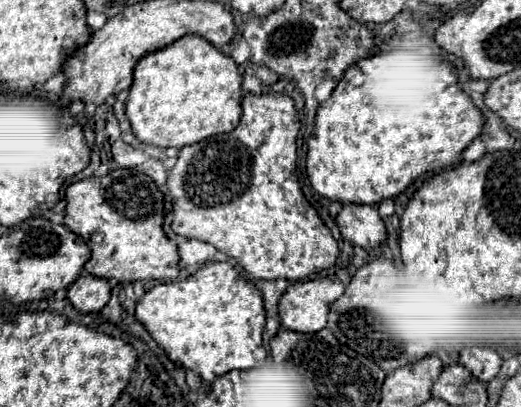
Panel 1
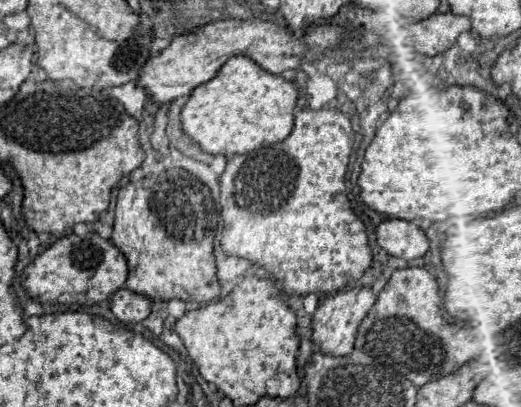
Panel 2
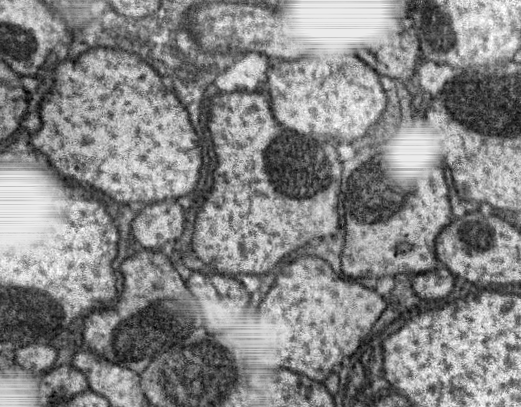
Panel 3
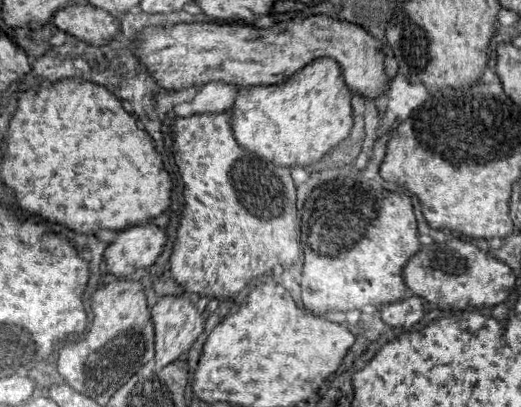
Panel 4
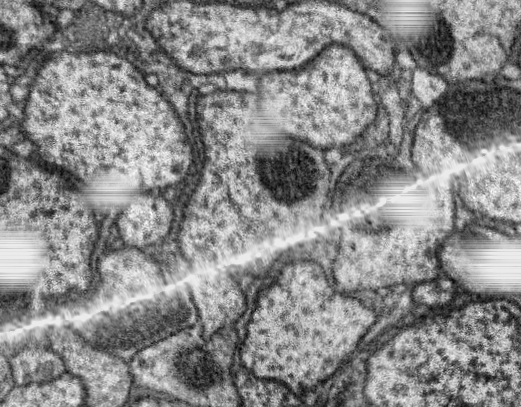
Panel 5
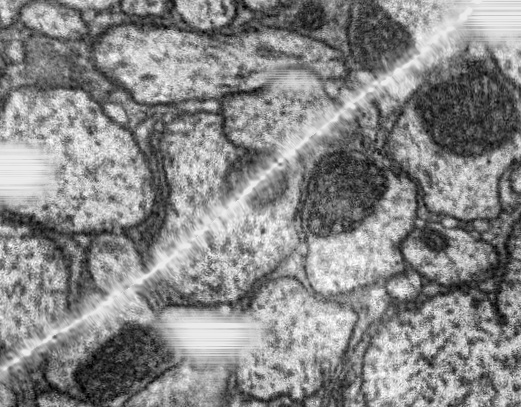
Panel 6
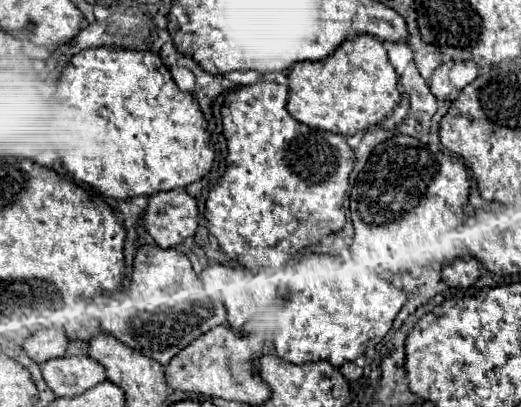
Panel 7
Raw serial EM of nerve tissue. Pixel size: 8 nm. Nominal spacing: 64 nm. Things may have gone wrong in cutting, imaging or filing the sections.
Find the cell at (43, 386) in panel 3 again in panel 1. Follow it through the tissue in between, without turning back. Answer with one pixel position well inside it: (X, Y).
(456, 385)

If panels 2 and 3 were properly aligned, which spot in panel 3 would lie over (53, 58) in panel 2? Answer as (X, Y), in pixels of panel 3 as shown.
(511, 41)

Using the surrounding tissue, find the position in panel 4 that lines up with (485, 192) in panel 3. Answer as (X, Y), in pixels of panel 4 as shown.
(462, 222)

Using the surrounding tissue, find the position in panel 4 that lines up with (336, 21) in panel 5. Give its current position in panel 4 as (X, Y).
(327, 35)

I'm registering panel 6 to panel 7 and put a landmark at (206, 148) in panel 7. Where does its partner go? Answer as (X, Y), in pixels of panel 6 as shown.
(141, 186)

